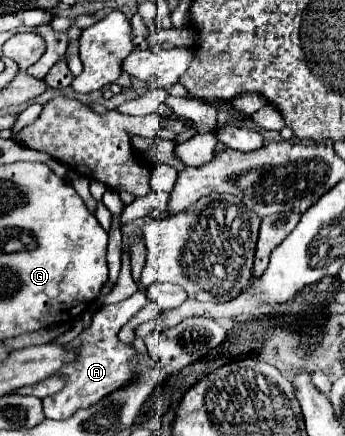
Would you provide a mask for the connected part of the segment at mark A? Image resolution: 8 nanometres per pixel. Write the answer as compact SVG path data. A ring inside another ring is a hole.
M137 290L131 298L119 302L119 304L109 304L99 308L99 312L93 316L93 322L89 328L85 328L77 340L73 340L71 344L77 350L77 360L73 364L69 364L69 368L63 368L59 374L67 376L67 384L61 392L47 396L42 400L43 411L46 418L53 420L61 420L71 416L77 408L89 408L95 402L99 402L103 396L111 394L113 390L125 386L131 378L131 360L137 354L137 350L133 350L131 346L125 346L117 340L117 332L121 330L121 326L125 322L129 322L143 306L147 304L147 292L145 290Z

